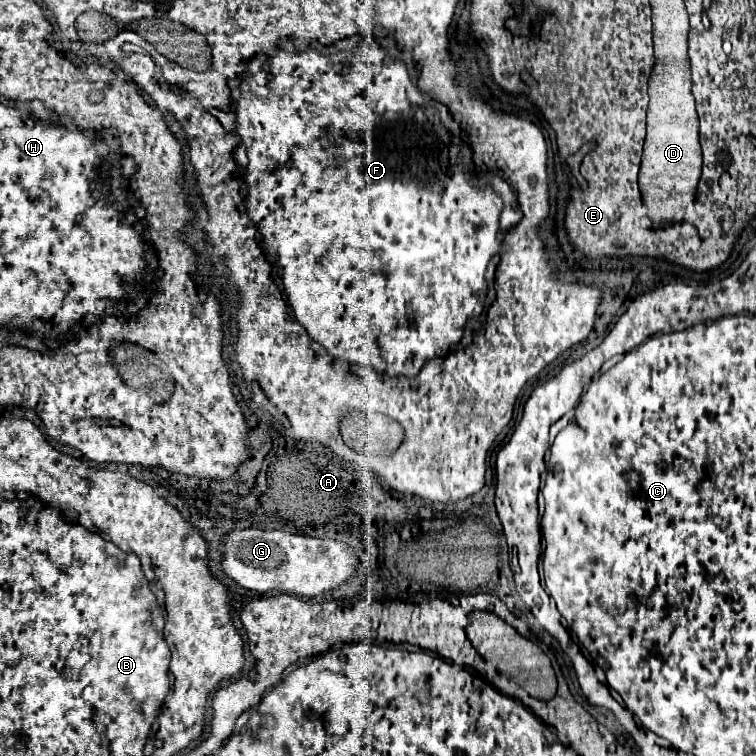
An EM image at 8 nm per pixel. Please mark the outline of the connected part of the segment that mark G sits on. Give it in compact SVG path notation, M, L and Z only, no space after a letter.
M246 528L234 530L224 540L224 572L242 588L260 594L292 594L300 598L314 598L348 582L360 566L356 550L340 540L314 538L290 534L280 530Z

